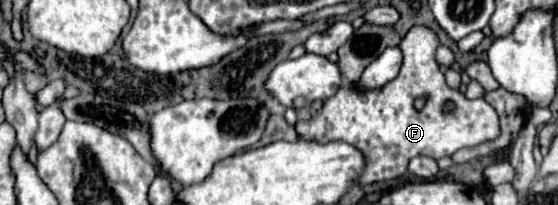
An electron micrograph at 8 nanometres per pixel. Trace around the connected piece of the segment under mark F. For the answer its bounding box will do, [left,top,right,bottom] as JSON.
[297,27,499,185]

